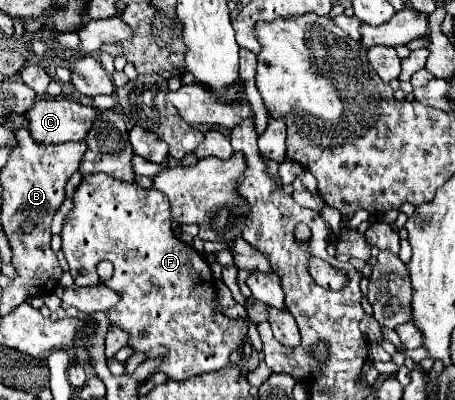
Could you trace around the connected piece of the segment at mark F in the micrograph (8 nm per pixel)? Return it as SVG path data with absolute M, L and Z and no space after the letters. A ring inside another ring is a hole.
M96 173L82 179L72 203L74 207L66 215L60 233L62 253L70 265L70 275L80 287L104 285L120 295L118 305L108 311L108 321L110 327L120 327L128 333L128 347L132 347L134 353L144 353L148 359L160 359L156 373L164 373L166 379L172 381L224 369L230 363L230 355L244 345L248 321L232 319L222 313L208 261L190 245L176 239L170 229L170 203L166 203L166 195L156 189L144 189L136 183L126 183L104 173ZM104 259L114 265L114 275L106 281L102 281L96 273L96 265Z

